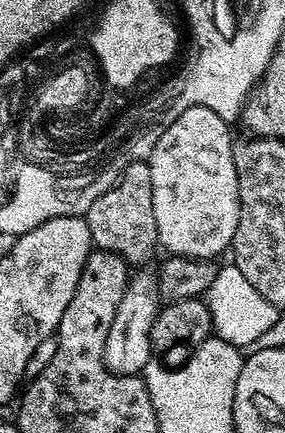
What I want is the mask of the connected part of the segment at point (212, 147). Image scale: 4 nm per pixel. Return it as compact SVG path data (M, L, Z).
M206 105L187 108L163 133L147 158L151 171L151 199L155 211L155 227L160 248L179 257L220 258L220 253L233 244L235 227L239 223L241 193L237 180L237 165L233 161L235 142L229 134L230 122L225 121Z

